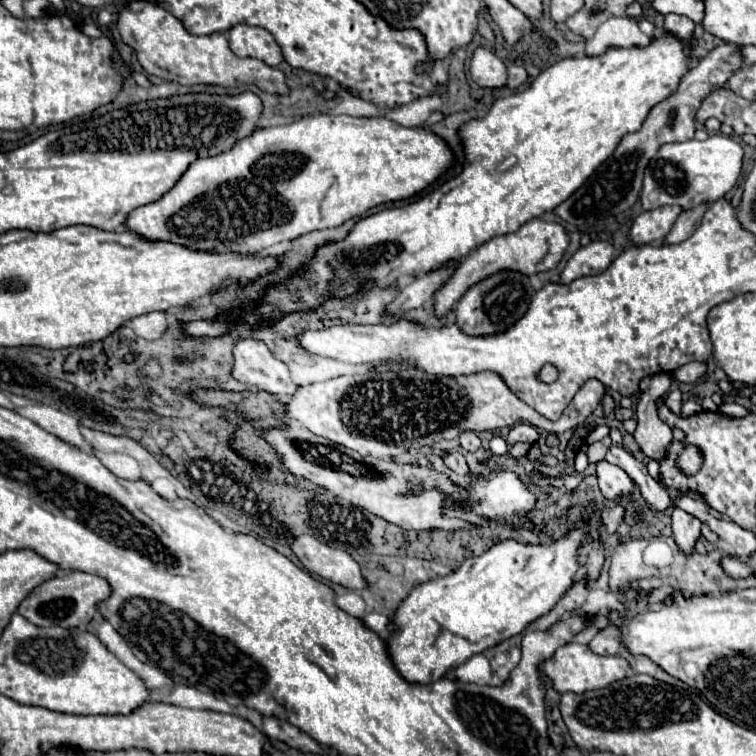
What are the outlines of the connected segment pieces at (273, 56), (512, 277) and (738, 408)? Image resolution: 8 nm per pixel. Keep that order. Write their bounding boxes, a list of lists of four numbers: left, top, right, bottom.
[[228,25,282,67],[456,271,534,335],[720,403,748,417]]

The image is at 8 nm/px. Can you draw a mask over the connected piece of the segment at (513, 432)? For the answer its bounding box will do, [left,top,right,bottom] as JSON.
[508,423,538,445]

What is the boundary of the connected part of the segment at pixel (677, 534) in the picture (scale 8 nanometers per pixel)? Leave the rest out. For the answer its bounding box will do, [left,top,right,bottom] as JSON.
[672,509,702,555]

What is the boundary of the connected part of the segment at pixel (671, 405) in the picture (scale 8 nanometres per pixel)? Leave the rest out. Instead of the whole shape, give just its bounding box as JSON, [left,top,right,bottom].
[664,391,682,415]

